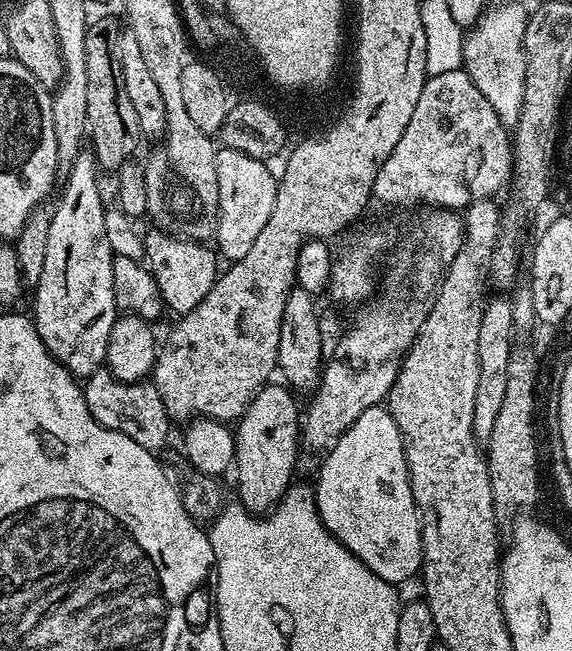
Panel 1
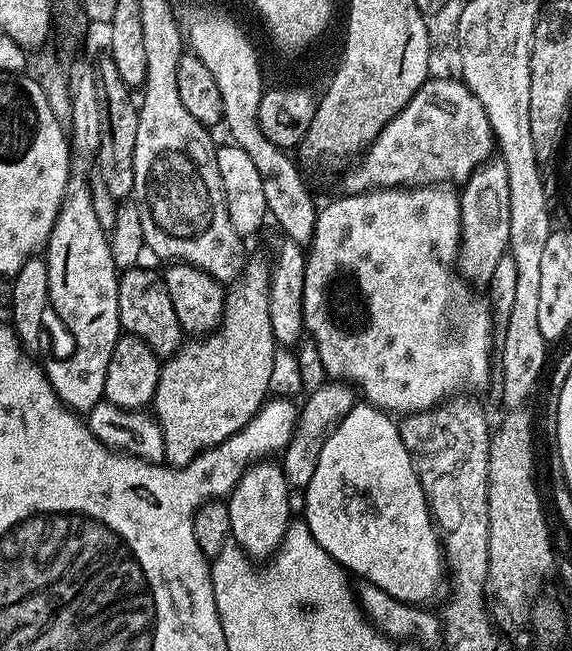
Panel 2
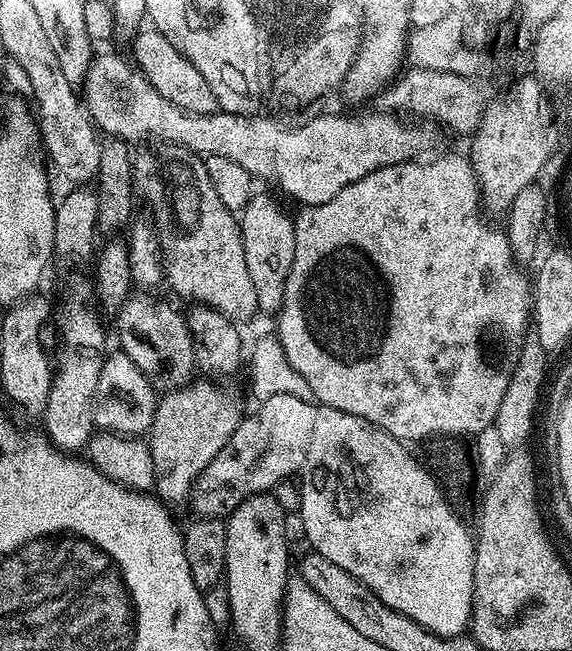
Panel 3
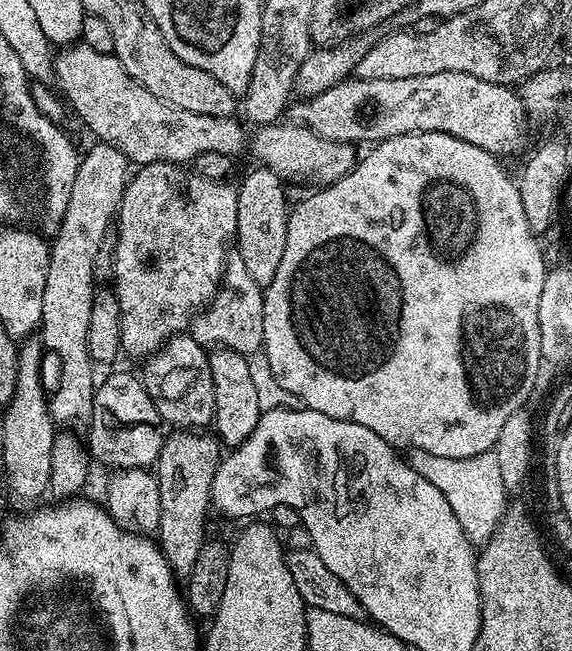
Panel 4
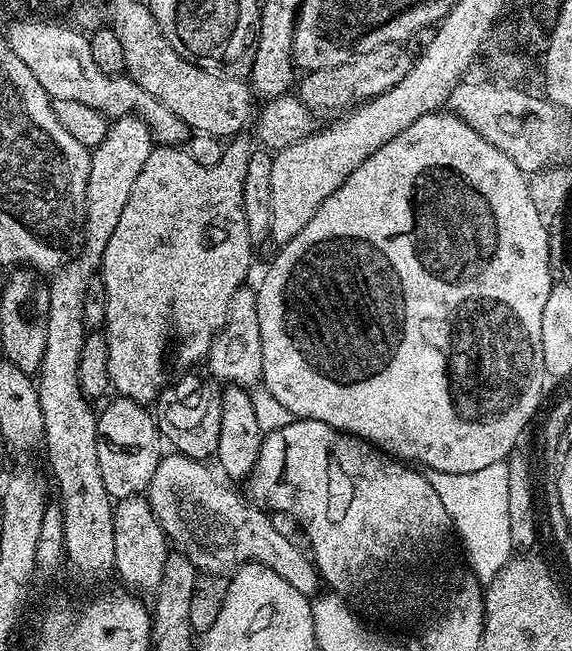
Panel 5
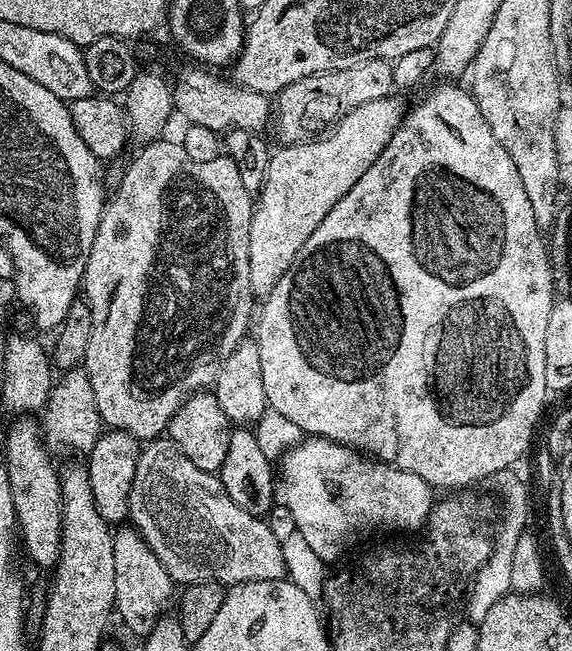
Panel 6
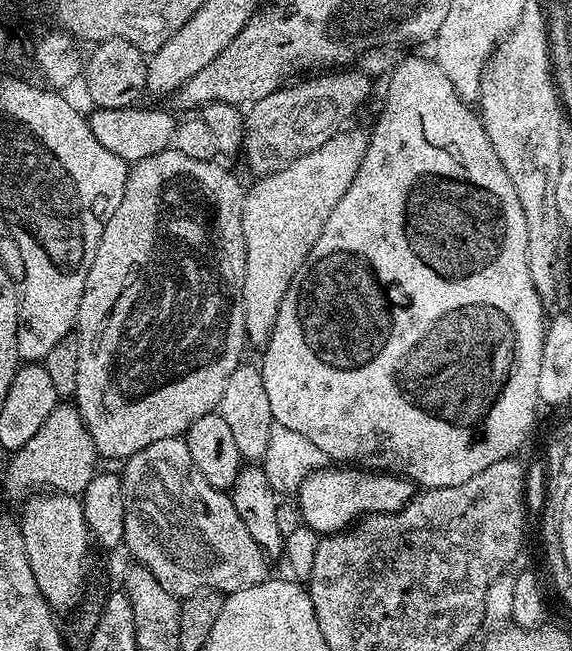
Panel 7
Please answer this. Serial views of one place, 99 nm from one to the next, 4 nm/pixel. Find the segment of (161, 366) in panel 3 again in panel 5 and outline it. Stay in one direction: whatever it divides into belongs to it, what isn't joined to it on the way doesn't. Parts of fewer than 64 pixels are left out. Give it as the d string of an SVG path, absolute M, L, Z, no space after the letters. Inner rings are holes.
M196 374L181 375L177 388L169 386L160 393L154 404L154 415L161 437L167 443L169 440L179 455L188 456L191 460L207 461L215 457L218 446L218 430L222 422L222 388L211 379L203 380L200 376L192 375Z

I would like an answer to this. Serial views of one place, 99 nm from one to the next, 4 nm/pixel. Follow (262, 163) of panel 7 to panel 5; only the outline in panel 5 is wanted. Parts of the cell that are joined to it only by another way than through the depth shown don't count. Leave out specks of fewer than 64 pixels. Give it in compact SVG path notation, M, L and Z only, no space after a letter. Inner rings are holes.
M387 44L378 46L378 50L369 50L367 54L358 54L350 58L350 62L342 62L342 66L330 66L322 70L307 73L299 81L298 95L307 108L313 113L336 112L339 108L348 110L357 102L372 100L378 94L398 86L402 78L410 70L414 56L404 44Z

